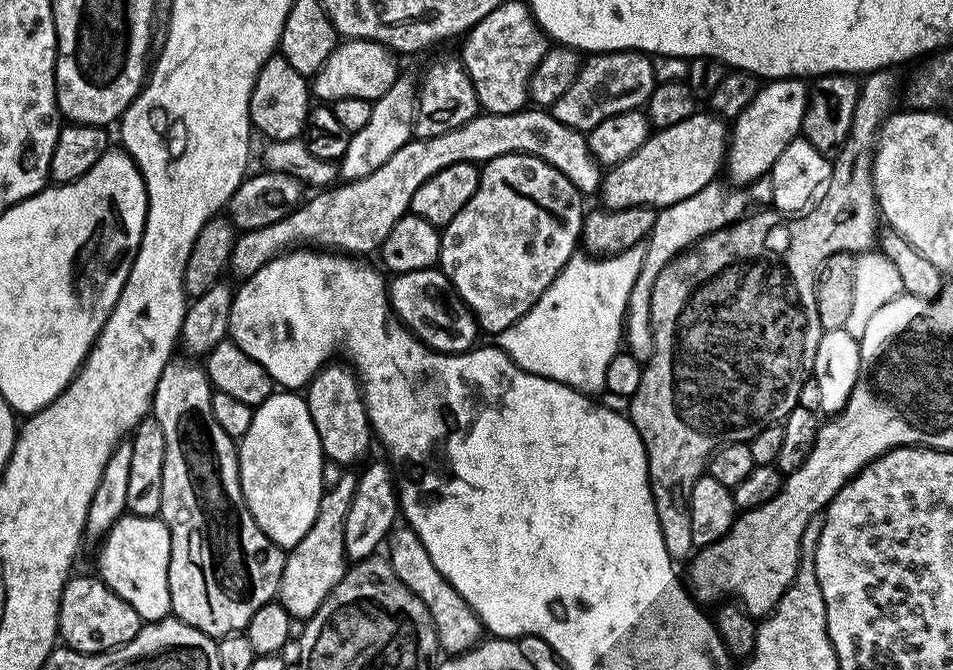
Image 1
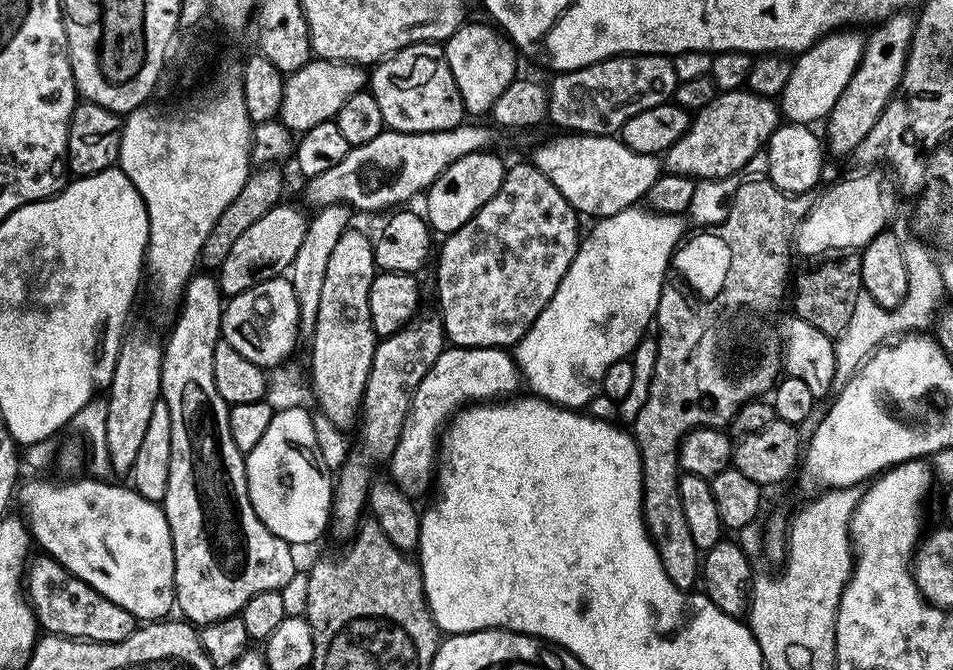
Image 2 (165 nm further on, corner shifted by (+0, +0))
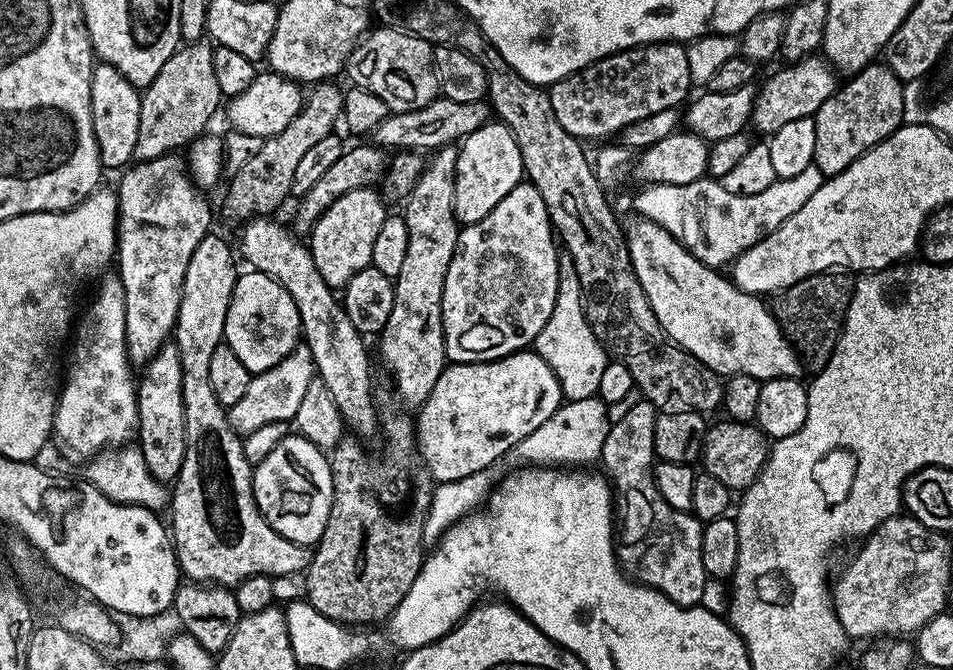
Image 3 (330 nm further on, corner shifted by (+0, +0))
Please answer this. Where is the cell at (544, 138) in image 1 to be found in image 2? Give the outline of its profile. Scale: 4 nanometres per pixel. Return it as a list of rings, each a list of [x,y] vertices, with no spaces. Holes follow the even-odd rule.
[[[560,134],[557,140],[538,145],[530,156],[530,163],[558,186],[558,194],[577,213],[584,215],[585,212],[591,218],[613,216],[639,205],[662,175],[662,164],[657,157],[630,150],[615,135]]]

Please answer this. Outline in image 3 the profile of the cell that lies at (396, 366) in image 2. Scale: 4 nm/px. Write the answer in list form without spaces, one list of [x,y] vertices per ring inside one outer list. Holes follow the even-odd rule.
[[[455,147],[437,148],[431,153],[424,165],[418,182],[412,187],[403,201],[402,215],[406,222],[406,234],[410,234],[410,246],[406,246],[406,258],[402,262],[402,270],[394,277],[394,307],[390,310],[390,318],[386,326],[378,333],[380,340],[380,356],[386,367],[392,371],[392,380],[396,383],[396,392],[408,410],[418,410],[430,398],[430,390],[434,390],[434,382],[446,367],[444,354],[444,327],[442,326],[442,286],[446,278],[446,270],[450,266],[450,258],[454,258],[454,246],[458,242],[461,225],[456,223],[454,214],[454,177],[456,176]]]

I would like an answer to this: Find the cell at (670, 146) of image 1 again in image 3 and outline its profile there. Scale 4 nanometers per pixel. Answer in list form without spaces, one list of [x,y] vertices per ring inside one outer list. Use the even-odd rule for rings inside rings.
[[[819,55],[808,56],[804,60],[800,60],[797,64],[789,64],[781,67],[781,72],[776,72],[764,85],[759,85],[756,93],[756,99],[752,102],[752,118],[751,127],[757,128],[760,132],[771,134],[782,130],[782,126],[788,125],[790,122],[798,122],[798,118],[813,117],[823,102],[834,94],[838,87],[838,76],[831,64]]]

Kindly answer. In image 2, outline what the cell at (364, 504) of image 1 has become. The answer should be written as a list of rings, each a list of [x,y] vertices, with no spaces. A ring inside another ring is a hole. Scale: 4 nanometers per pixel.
[[[445,347],[444,353],[430,366],[426,378],[418,382],[418,390],[414,390],[414,398],[410,402],[410,410],[406,414],[406,422],[402,426],[402,438],[398,438],[398,446],[394,446],[394,454],[386,461],[387,475],[402,494],[413,498],[424,496],[434,484],[434,473],[438,467],[438,441],[442,429],[448,421],[465,406],[477,402],[492,402],[497,398],[508,398],[513,395],[516,387],[521,387],[522,377],[511,351],[503,348],[458,348]]]

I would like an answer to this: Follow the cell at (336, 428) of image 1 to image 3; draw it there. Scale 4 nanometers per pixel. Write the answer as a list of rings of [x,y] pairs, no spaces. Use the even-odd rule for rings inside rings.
[[[352,188],[342,198],[338,198],[316,220],[310,233],[310,251],[314,258],[314,266],[318,274],[329,284],[333,290],[343,289],[344,285],[358,274],[358,270],[369,267],[374,254],[374,241],[378,238],[378,230],[382,226],[386,215],[384,204],[380,196],[372,188]]]

